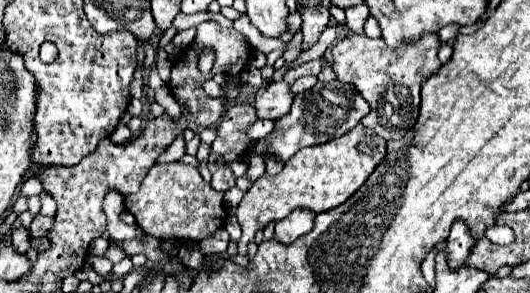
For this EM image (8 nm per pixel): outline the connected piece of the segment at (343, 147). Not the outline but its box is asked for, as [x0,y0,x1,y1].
[236,125,386,255]

